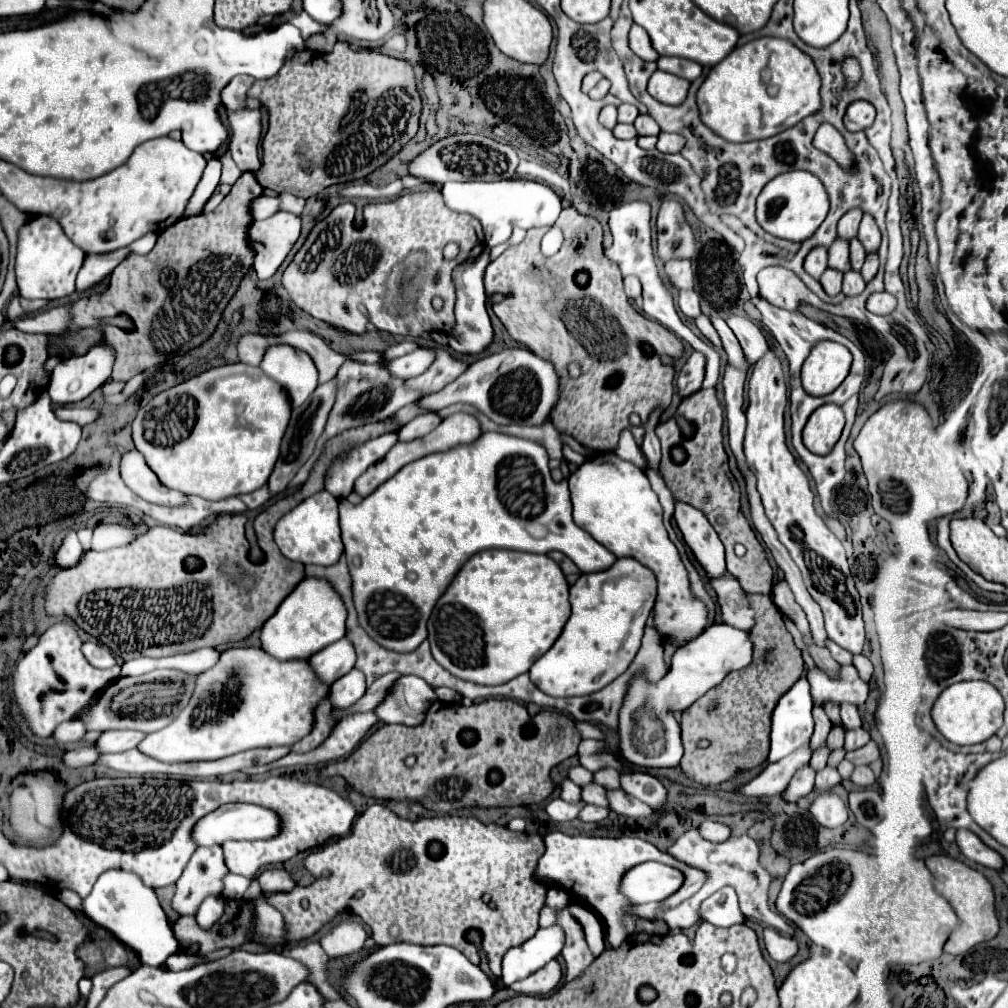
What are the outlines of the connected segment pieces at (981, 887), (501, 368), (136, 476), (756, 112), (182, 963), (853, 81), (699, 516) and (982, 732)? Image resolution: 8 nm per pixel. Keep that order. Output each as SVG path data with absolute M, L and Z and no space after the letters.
M946 854L928 856L926 866L930 868L930 872L934 876L934 888L938 890L938 894L942 894L952 904L954 912L960 918L960 926L956 930L952 930L952 934L944 946L944 952L964 954L972 946L992 940L998 934L1000 926L998 926L998 918L996 918L996 908L994 908L994 890L992 890L992 884L986 880L986 876Z
M514 346L480 358L458 380L440 392L422 396L416 406L428 412L438 412L450 404L466 402L476 406L496 424L542 424L558 402L558 380L560 378L548 360L536 356L528 348Z
M138 450L122 454L122 462L120 462L122 480L132 492L136 492L140 498L152 504L162 504L162 506L178 506L188 500L186 494L166 488L144 462L146 460Z
M758 38L744 46L734 48L720 64L716 64L706 76L704 84L698 90L698 108L700 118L708 128L712 128L718 136L728 142L750 142L764 140L786 128L792 128L802 118L810 114L818 114L822 108L820 98L820 74L810 56L806 56L800 48L790 44L790 40L782 38Z
M174 954L174 956L170 956L170 960L166 960L166 968L168 970L184 970L184 968L192 968L192 966L196 966L196 964L200 964L202 960L198 960L198 958L194 958L194 956L190 956L190 954Z
M844 58L840 68L842 68L842 74L844 74L844 78L846 78L846 88L848 88L848 90L850 90L850 88L856 88L856 84L858 84L860 78L862 78L862 70L860 70L858 60L856 60L856 58Z
M674 500L674 506L676 506L674 518L678 522L678 528L686 544L692 548L696 560L702 564L710 578L722 576L722 572L726 570L724 546L708 518L686 502Z
M970 680L970 682L958 682L954 686L948 686L938 696L932 708L932 720L936 728L942 732L946 740L958 746L972 746L992 738L1002 726L1002 714L1004 714L1002 694L998 692L996 686L984 680Z

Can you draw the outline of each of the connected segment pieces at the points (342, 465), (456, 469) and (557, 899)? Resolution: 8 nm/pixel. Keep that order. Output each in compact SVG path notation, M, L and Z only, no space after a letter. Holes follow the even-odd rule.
M394 432L390 434L382 434L370 442L366 442L364 446L360 448L354 448L352 452L348 452L348 456L338 462L334 462L334 468L332 468L332 476L326 478L326 490L336 496L338 500L340 498L346 498L352 488L354 488L354 482L358 480L360 474L366 472L368 466L372 466L374 462L382 460L384 458L384 450L392 448L394 442L398 436Z
M486 432L474 444L430 454L408 464L360 504L340 500L340 528L350 564L354 604L360 626L378 644L396 648L396 652L412 652L426 640L426 622L432 614L432 608L466 560L480 550L508 548L534 554L558 550L566 554L582 572L606 570L616 560L612 552L608 552L575 524L568 479L560 482L552 480L546 448L534 440L516 436L504 438L504 434L498 432ZM538 526L542 528L544 536L536 536Z
M555 886L551 887L553 888L548 889L545 905L550 906L550 908L554 910L564 909L566 904L570 902L570 896L561 888Z

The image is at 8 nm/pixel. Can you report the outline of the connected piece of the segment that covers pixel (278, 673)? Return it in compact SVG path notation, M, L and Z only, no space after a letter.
M228 648L218 664L196 676L194 696L166 728L148 734L140 752L160 762L218 760L252 748L292 746L310 734L314 710L330 686L312 670L308 660L280 662L262 648Z

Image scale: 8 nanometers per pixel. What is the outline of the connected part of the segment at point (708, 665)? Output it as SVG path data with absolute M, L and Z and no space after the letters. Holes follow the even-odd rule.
M725 623L711 625L702 636L698 636L694 640L694 644L688 644L680 650L674 652L672 656L672 664L668 674L656 682L656 684L648 684L646 680L636 680L630 682L630 694L624 700L624 706L620 710L620 752L622 756L640 766L640 768L672 768L680 764L682 758L682 740L680 740L680 726L674 720L672 712L674 710L684 710L688 708L692 702L696 702L704 692L708 692L712 686L720 684L724 680L724 676L732 670L742 670L752 662L752 644L750 644L750 634ZM640 708L652 708L652 712L656 714L658 722L662 724L662 738L664 738L664 750L660 754L654 756L646 756L644 752L638 752L638 748L634 746L634 714Z

